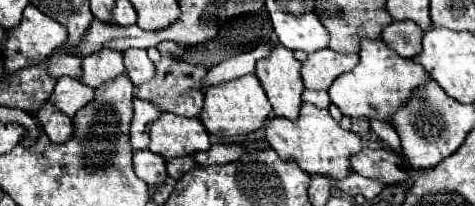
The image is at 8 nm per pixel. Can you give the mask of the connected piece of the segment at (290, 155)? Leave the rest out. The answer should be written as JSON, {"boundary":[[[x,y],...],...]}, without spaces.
{"boundary":[[[303,105],[297,121],[279,119],[279,117],[269,119],[267,141],[283,161],[295,161],[305,173],[325,175],[335,181],[345,179],[353,171],[349,159],[361,153],[365,147],[361,137],[351,135],[351,131],[343,131],[327,109],[319,109],[315,105]]]}

